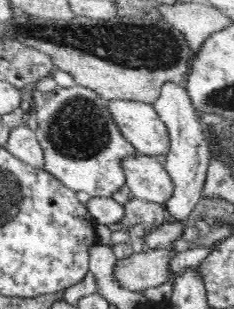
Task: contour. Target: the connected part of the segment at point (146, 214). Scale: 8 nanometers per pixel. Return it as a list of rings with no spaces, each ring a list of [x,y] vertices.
[[[134,197],[133,200],[122,206],[124,206],[124,217],[120,221],[121,229],[112,231],[111,242],[113,245],[129,243],[129,231],[134,225],[138,225],[138,223],[150,229],[154,226],[165,224],[166,219],[168,219],[166,207],[152,203],[149,200]]]

